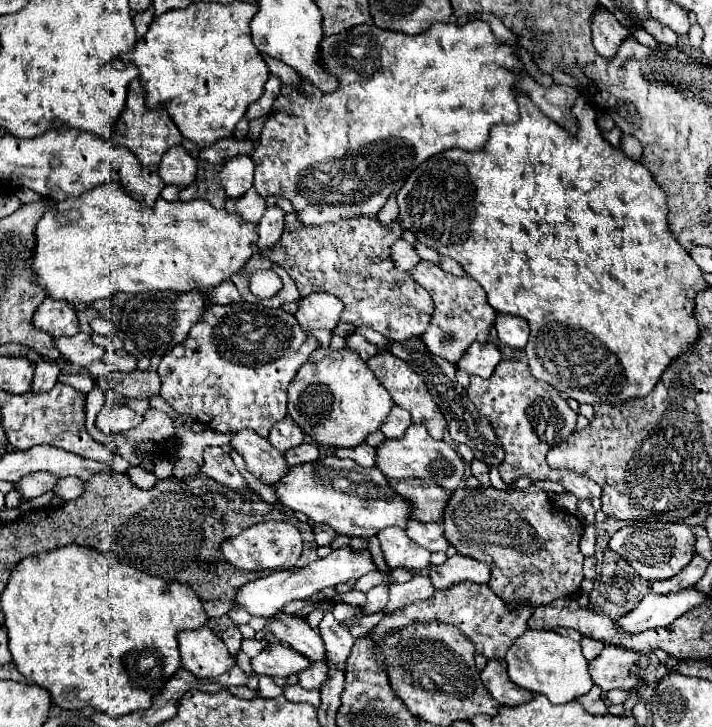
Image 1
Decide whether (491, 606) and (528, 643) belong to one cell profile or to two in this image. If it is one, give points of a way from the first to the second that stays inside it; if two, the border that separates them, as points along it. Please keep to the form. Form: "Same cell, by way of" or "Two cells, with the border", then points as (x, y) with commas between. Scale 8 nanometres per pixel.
Two cells, with the border (504, 660), (512, 643), (529, 628)

